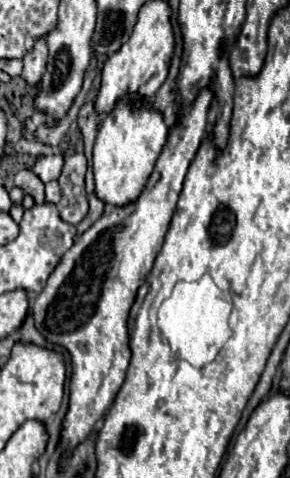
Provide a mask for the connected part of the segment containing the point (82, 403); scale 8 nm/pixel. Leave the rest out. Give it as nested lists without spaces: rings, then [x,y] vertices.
[[[204,87],[192,101],[190,111],[176,117],[166,147],[138,199],[124,207],[106,207],[104,215],[84,235],[76,237],[72,249],[64,253],[44,291],[34,301],[36,329],[48,341],[64,345],[72,355],[70,407],[62,423],[66,451],[96,427],[124,383],[132,357],[128,333],[130,309],[162,249],[184,175],[206,133],[212,97],[212,87]]]

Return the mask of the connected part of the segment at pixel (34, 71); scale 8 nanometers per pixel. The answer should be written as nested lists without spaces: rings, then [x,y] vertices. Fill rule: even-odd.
[[[38,41],[36,43],[36,49],[32,53],[28,53],[28,57],[22,59],[24,63],[24,71],[22,71],[22,79],[28,83],[28,85],[38,85],[44,71],[46,71],[46,61],[48,61],[48,45],[46,41]]]

